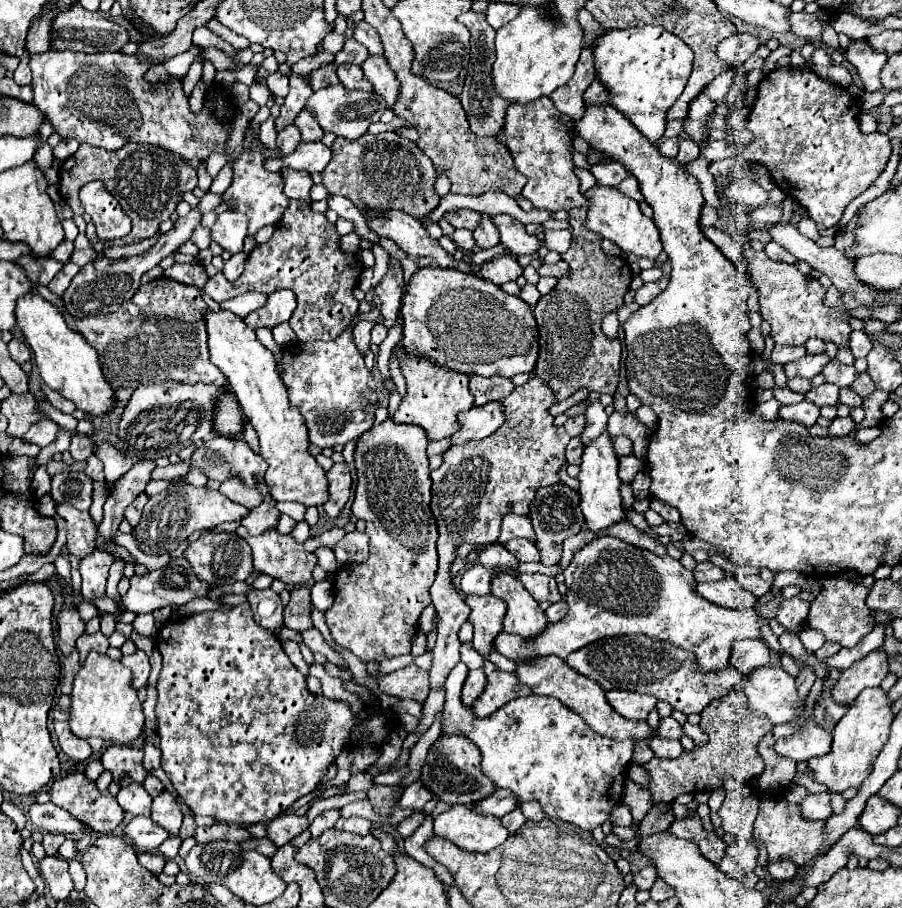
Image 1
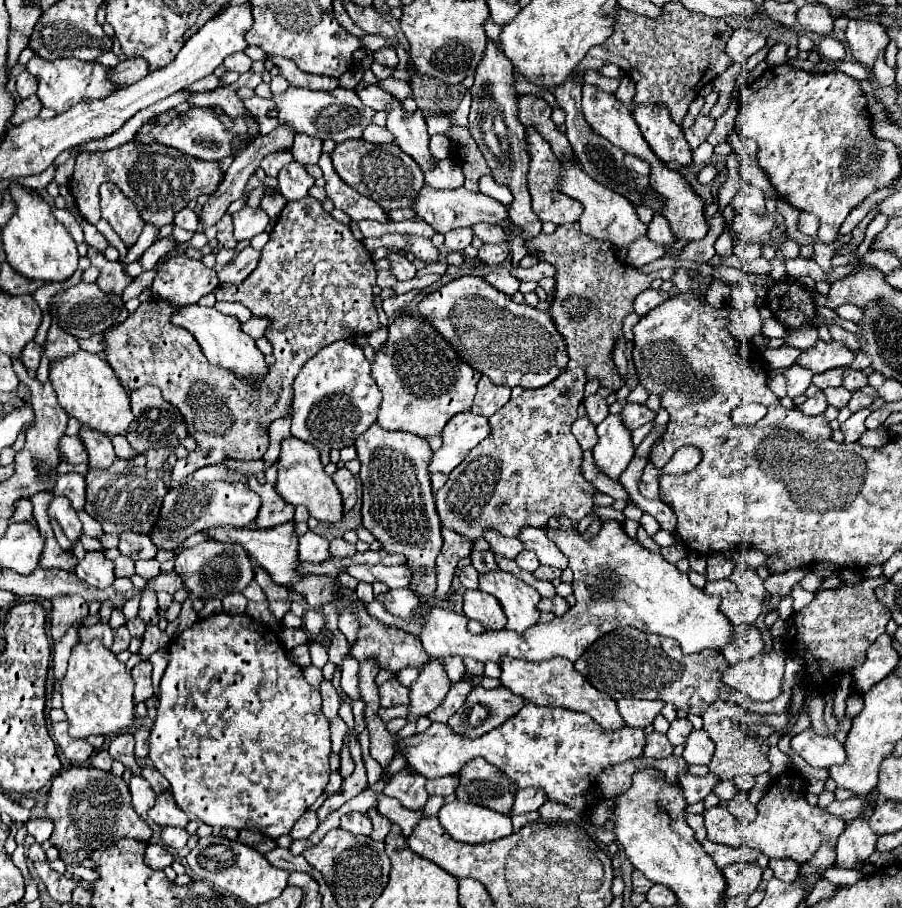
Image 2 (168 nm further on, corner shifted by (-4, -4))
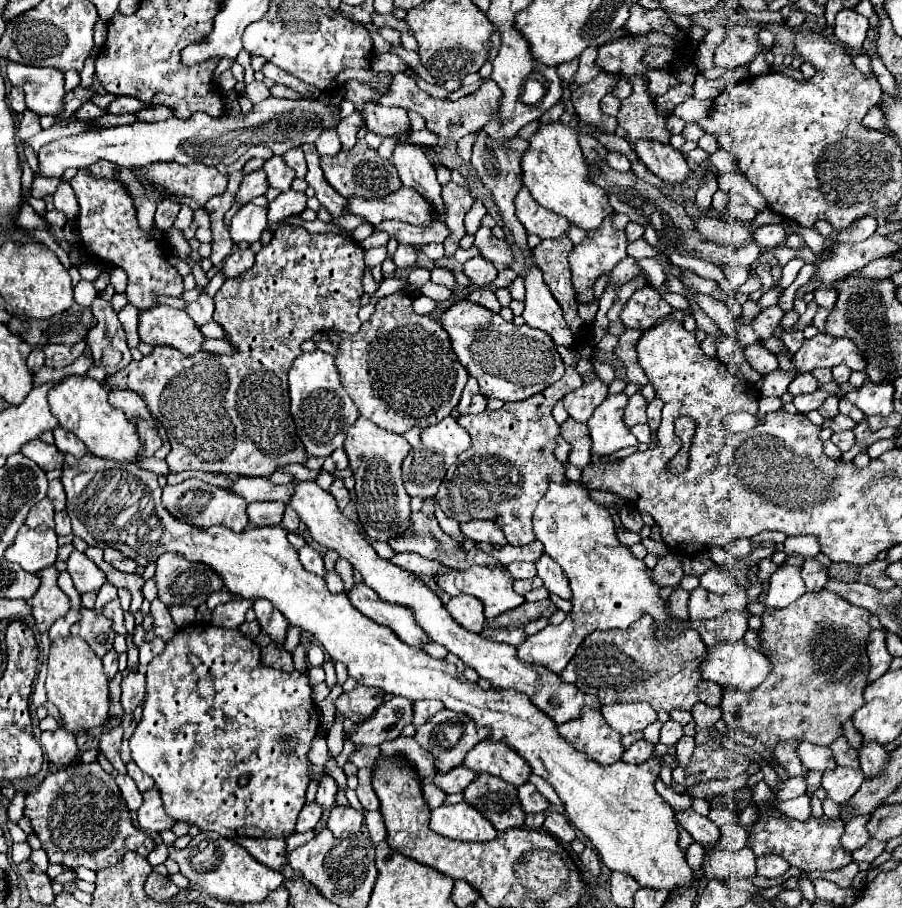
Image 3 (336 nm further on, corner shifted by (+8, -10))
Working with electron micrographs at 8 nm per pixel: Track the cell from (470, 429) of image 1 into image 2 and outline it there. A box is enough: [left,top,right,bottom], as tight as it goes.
[429,412,491,474]

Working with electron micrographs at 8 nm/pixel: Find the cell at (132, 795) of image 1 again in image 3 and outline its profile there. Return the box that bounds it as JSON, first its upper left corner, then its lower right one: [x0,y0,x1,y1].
[117,774,143,812]

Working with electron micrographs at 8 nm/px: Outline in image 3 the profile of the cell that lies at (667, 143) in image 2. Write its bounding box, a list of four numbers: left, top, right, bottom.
[633,140,689,184]

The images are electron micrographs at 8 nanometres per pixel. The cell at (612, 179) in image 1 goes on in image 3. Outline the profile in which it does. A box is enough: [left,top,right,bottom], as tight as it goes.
[605,152,631,172]

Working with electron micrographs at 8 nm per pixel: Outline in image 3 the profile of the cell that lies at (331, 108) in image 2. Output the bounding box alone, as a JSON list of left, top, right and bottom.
[39,98,341,178]

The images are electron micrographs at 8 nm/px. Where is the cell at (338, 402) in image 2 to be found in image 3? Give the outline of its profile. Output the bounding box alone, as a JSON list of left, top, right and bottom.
[289,350,359,458]

